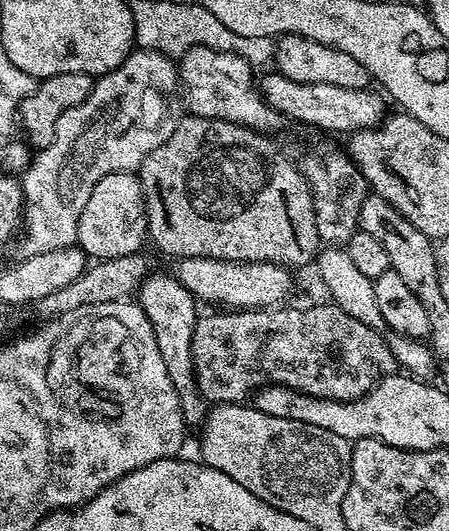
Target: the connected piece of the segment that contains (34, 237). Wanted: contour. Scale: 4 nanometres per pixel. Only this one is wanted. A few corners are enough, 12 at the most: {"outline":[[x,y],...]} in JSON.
{"outline":[[136,48],[21,174],[23,257],[165,143],[177,65]]}

